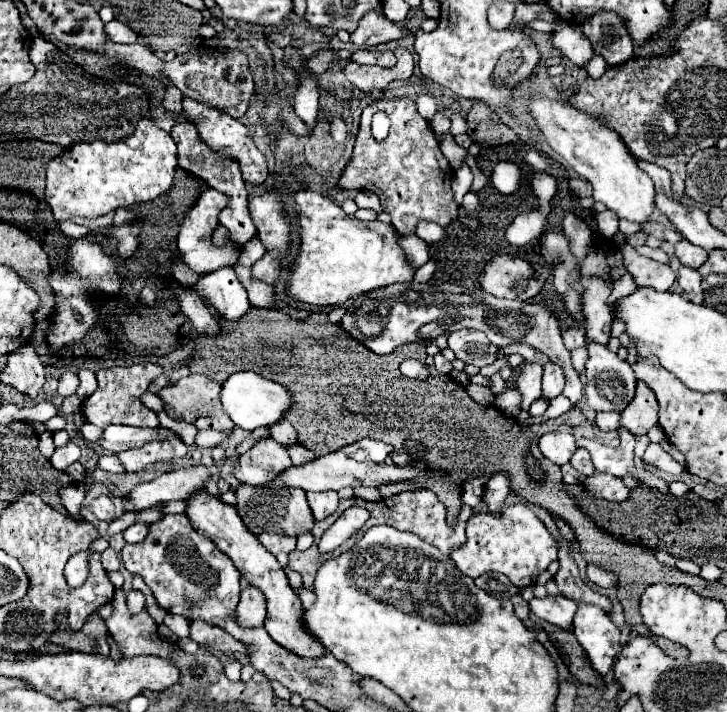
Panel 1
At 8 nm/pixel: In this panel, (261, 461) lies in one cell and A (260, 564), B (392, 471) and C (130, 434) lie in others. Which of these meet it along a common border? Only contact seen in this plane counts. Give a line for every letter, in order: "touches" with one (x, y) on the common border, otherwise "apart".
A: apart
B: touches (281, 469)
C: apart

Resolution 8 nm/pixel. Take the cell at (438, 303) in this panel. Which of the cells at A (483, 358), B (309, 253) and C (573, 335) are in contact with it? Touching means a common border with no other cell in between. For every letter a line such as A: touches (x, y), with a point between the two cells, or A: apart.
A: touches (477, 329)
B: touches (377, 288)
C: touches (563, 343)

